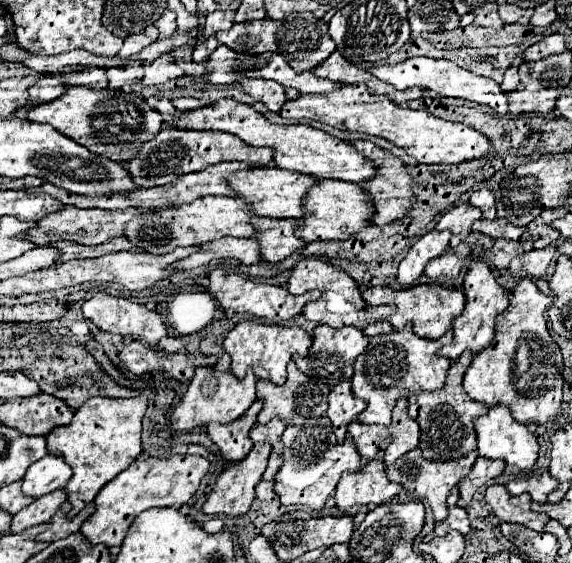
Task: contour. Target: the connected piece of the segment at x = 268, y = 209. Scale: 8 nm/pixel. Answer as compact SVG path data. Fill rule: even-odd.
M255 167L247 171L239 171L235 175L227 175L227 183L231 183L235 197L251 203L251 211L257 217L273 217L273 219L297 219L303 215L303 195L317 183L311 175L299 175L293 171L277 169L277 167Z

